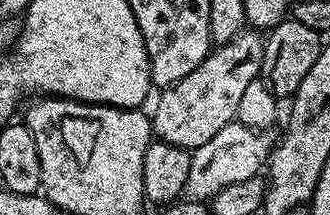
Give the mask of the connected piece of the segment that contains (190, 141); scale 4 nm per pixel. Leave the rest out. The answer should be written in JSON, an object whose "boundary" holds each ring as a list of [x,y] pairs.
{"boundary":[[[254,31],[240,32],[228,43],[211,50],[207,59],[184,79],[167,86],[150,113],[153,134],[172,146],[191,151],[235,120],[238,103],[247,86],[261,74],[260,62],[264,58],[265,40],[258,36]]]}

